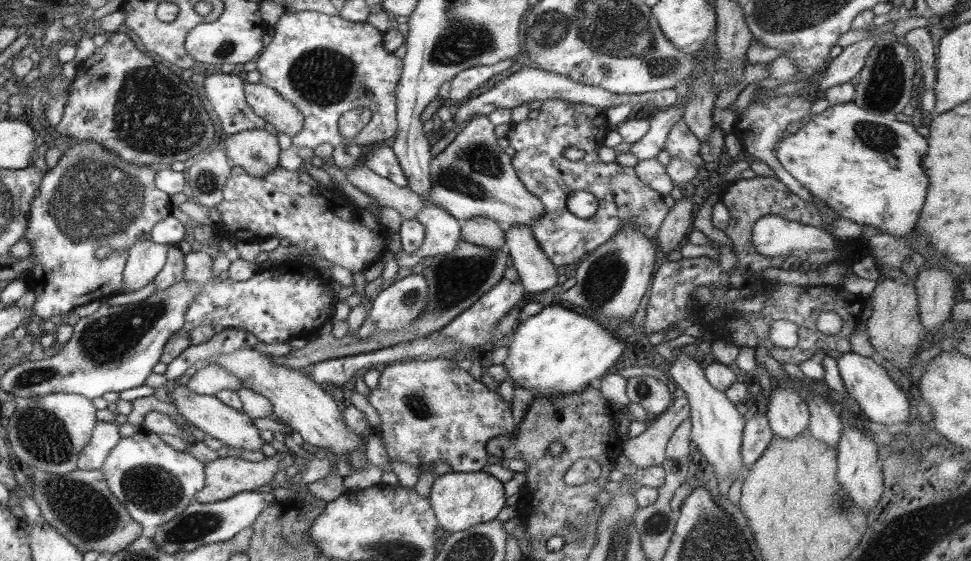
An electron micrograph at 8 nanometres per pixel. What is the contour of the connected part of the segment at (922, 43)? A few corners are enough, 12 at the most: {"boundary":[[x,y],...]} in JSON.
{"boundary":[[930,32],[905,34],[924,72],[924,90],[936,81],[936,46]]}

